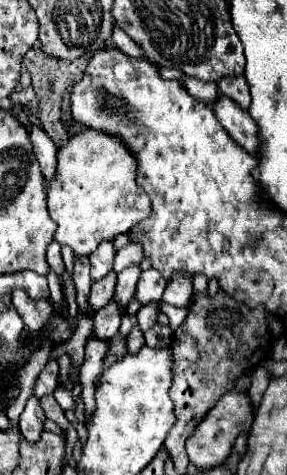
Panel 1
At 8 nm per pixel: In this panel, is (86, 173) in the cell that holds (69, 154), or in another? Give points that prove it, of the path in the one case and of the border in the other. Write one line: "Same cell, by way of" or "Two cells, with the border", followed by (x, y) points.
Same cell, by way of (69, 166)

